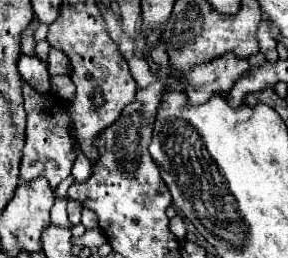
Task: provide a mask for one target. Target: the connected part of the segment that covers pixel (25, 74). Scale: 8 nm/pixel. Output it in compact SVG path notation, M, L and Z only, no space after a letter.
M19 56L17 70L21 78L39 92L49 92L49 72L47 66L35 56Z

